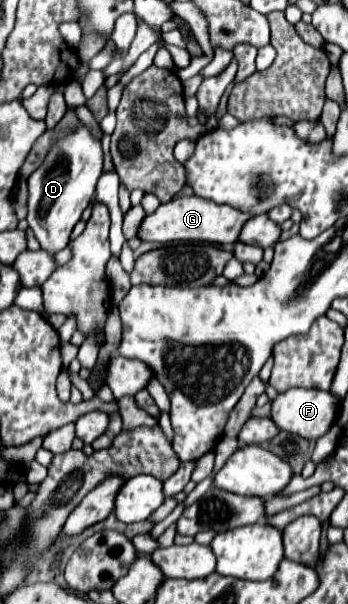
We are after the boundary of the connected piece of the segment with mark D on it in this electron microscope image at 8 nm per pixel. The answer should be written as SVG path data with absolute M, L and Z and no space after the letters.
M79 122L75 132L55 142L43 166L29 176L29 214L27 222L41 248L49 254L63 250L69 244L73 226L81 220L83 210L95 194L97 180L103 168L101 142L97 142L89 128Z

